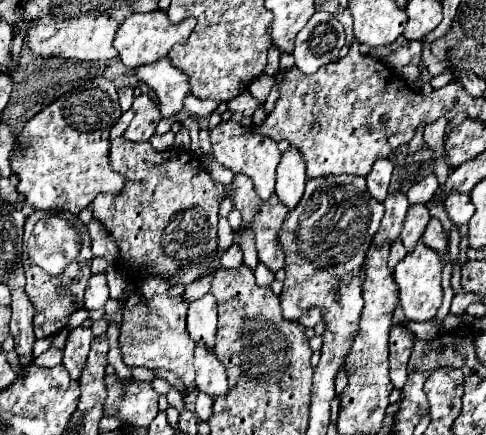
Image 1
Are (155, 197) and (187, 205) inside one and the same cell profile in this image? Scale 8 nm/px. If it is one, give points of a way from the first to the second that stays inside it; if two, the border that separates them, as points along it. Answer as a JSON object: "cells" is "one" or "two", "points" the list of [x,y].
{"cells":"one","points":[[172,194]]}

